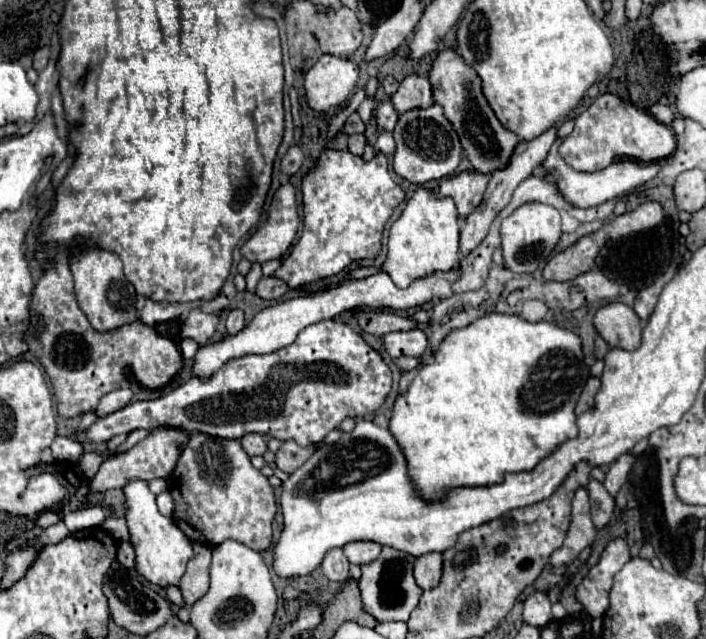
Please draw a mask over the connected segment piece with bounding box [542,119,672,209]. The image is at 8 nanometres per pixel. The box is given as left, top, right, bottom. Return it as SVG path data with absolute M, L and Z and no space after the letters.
M564 121L559 130L556 141L548 153L548 157L544 159L542 167L546 171L546 181L556 185L558 191L562 191L562 197L574 205L574 207L580 207L580 209L588 209L588 207L596 207L604 201L610 201L610 199L618 199L630 191L634 191L636 187L642 187L650 181L654 181L654 177L658 175L658 169L662 169L662 165L666 165L666 161L672 161L672 155L670 157L664 157L660 161L648 161L648 163L642 163L642 161L636 161L636 159L620 159L620 161L612 161L608 167L600 169L600 171L594 171L594 173L584 173L584 171L576 171L572 169L570 165L566 165L566 161L558 155L558 147L560 143L573 131L575 121Z

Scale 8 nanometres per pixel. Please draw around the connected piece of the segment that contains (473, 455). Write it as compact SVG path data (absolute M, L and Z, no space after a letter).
M498 313L498 315L480 317L480 319L472 321L468 327L452 331L442 341L442 345L438 347L438 353L434 355L434 361L420 369L420 373L408 385L406 393L398 395L394 405L392 405L392 417L390 417L388 429L390 429L392 437L398 441L402 453L406 453L406 467L408 467L410 481L412 481L414 489L418 489L418 493L424 501L444 501L446 493L450 489L456 489L456 487L490 487L490 485L502 483L504 473L522 473L522 471L534 469L558 445L562 445L564 441L578 435L574 407L576 407L576 401L578 401L578 397L582 393L582 387L584 387L588 377L590 377L590 371L588 371L588 367L584 367L580 337L574 335L572 331L556 327L554 323L548 323L548 321L530 323L530 321L524 321L518 315L500 315Z

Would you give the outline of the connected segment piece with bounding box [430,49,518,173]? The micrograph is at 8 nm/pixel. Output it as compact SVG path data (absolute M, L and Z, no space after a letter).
M444 49L436 55L430 67L430 85L432 85L434 101L442 105L446 119L456 129L464 153L470 159L472 167L480 173L492 173L496 169L506 167L514 147L518 145L518 137L512 131L504 129L502 123L496 119L494 111L490 109L482 93L480 77L474 73L474 69L470 69L470 65L466 65L458 49Z

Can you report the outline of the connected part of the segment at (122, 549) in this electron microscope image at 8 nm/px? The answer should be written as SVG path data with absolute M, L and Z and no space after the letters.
M118 541L116 559L118 559L124 567L128 567L128 569L134 567L134 551L132 551L132 545L130 545L128 541Z

